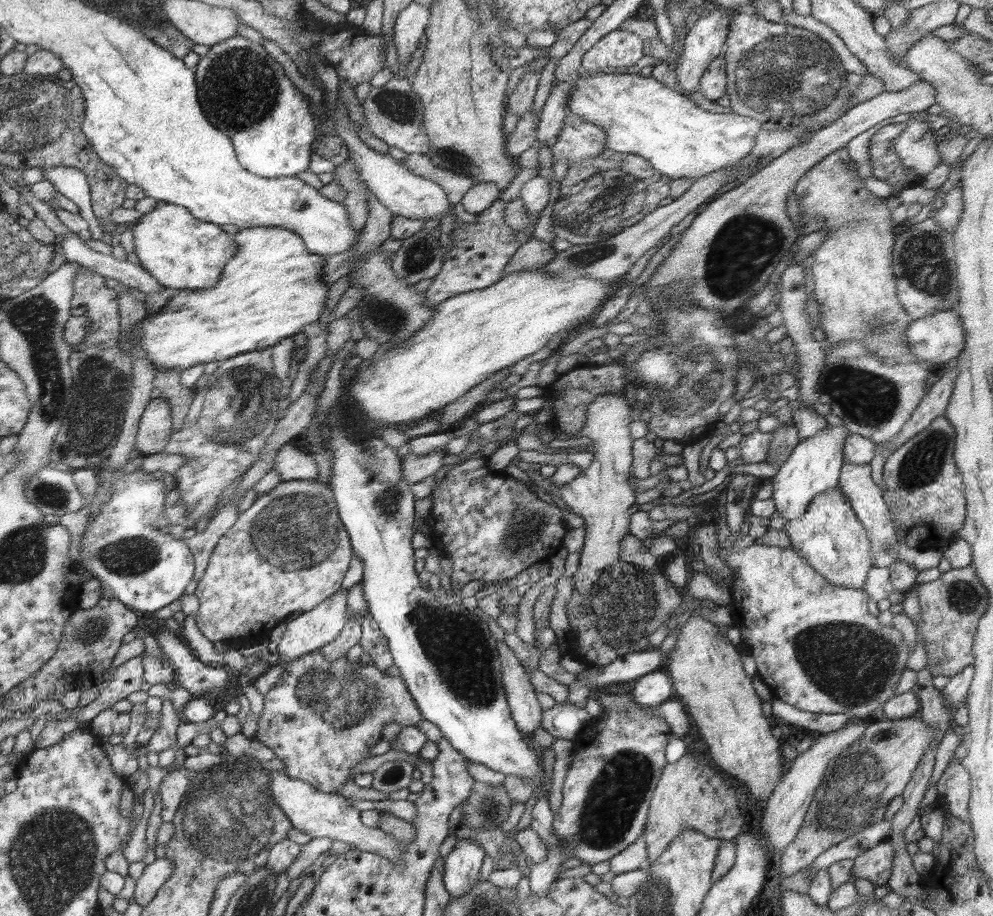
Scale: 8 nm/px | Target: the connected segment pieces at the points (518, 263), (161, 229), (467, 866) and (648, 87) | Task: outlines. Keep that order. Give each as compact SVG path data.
M532 239L519 246L516 254L512 256L511 262L504 268L504 277L517 271L534 271L534 269L546 265L558 254L555 249L552 249L553 244L554 242L546 244L540 240Z
M157 202L156 207L142 215L132 227L136 256L142 266L163 287L178 290L208 290L221 280L222 269L238 253L233 236L228 236L216 224L198 220L186 208Z
M464 838L444 857L443 883L451 898L457 898L473 890L478 883L484 856L487 855L477 840Z
M580 72L571 82L572 90L567 100L567 113L573 112L583 116L585 122L597 124L605 133L605 148L610 150L638 155L662 174L672 180L691 178L693 182L698 177L711 172L728 168L742 157L748 156L756 144L756 138L761 128L761 122L754 117L742 116L730 111L714 113L702 109L690 97L674 91L654 77L644 77L638 73L613 74L600 73L586 77Z

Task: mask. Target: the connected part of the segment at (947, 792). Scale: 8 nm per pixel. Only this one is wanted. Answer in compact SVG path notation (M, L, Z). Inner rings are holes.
M954 760L945 766L945 771L935 786L940 798L946 803L947 814L956 816L964 822L969 821L969 800L972 790L972 779L960 761Z

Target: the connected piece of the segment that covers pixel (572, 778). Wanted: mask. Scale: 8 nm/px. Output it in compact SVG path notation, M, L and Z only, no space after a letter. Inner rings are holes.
M634 700L605 710L606 714L593 718L573 742L575 753L562 787L562 804L552 820L556 836L567 846L571 856L580 858L582 864L590 865L612 859L645 831L653 795L664 768L669 764L665 749L672 734L662 716L652 714L650 707L644 707Z

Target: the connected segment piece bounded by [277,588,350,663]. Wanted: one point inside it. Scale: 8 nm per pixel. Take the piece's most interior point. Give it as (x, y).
(311, 630)

